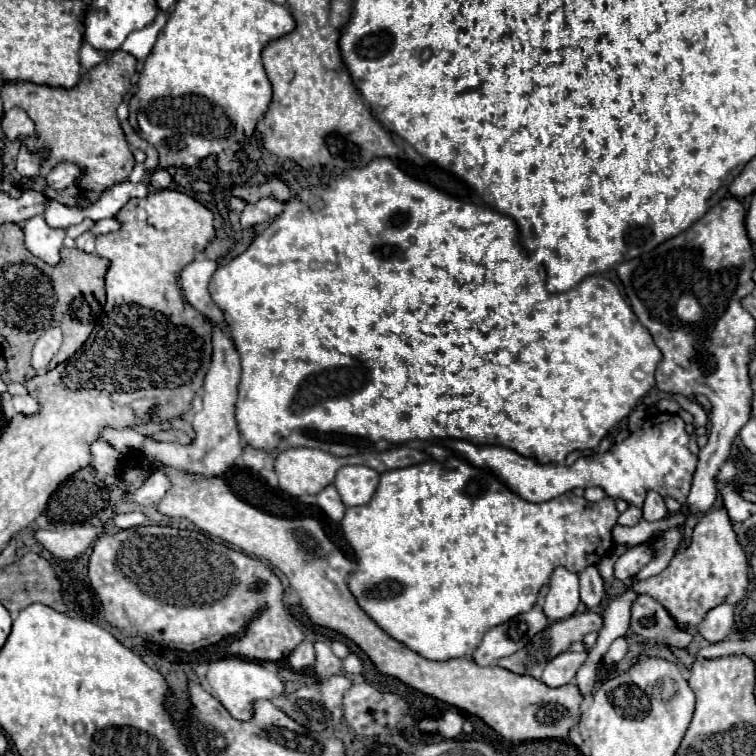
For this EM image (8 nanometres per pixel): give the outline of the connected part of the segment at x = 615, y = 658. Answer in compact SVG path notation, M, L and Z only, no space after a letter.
M617 638L611 644L609 652L605 654L605 664L617 664L625 654L627 654L627 640L625 638Z

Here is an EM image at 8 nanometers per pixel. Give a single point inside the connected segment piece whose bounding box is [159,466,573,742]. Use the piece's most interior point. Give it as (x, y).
(519, 708)

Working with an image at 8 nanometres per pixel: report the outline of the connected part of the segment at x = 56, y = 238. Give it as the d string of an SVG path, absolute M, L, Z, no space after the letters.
M33 216L23 226L27 250L47 264L59 264L59 250L63 248L63 230L47 226L43 216Z

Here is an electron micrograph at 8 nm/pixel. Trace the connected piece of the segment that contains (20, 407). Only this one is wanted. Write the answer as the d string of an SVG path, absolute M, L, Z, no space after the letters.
M14 395L12 403L15 411L22 414L35 414L39 411L39 406L30 395Z

